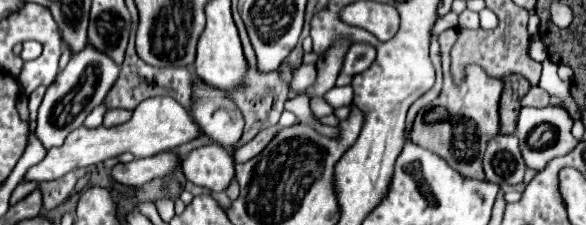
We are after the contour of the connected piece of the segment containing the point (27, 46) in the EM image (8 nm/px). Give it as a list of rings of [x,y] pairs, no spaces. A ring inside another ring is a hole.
[[[24,42],[22,60],[36,60],[40,54],[42,54],[42,44],[40,42]]]

